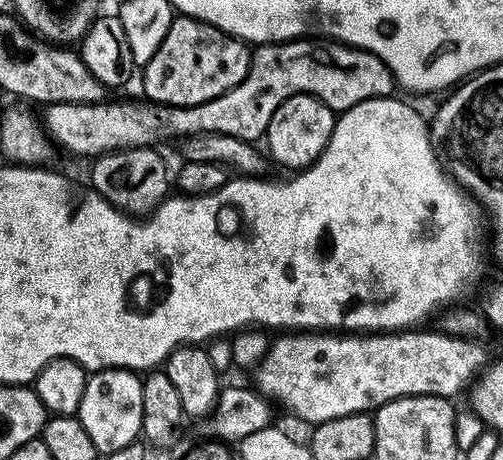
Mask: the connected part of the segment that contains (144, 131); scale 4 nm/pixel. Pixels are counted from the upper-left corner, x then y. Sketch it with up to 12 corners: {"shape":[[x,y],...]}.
{"shape":[[330,39],[263,43],[200,105],[57,103],[41,124],[94,159],[198,133],[258,142],[308,93],[342,111],[390,97],[377,55]]}

